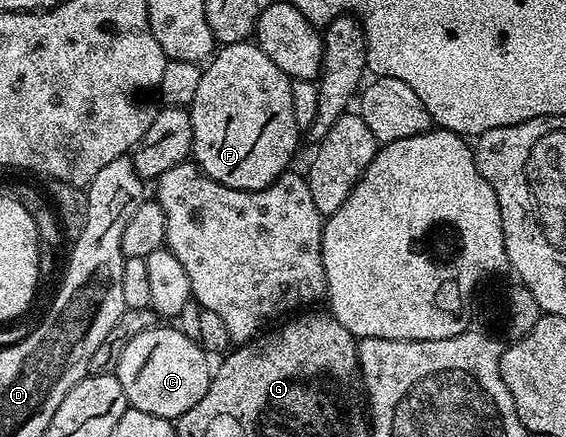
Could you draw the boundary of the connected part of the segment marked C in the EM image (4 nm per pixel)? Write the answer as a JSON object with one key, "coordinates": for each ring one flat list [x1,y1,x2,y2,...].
{"coordinates":[[156,325,125,345,113,373,121,381,130,406,141,409,141,413,153,413,153,417,178,421,209,389,213,367,207,364,207,359,208,352,198,342,185,337,178,326]]}

